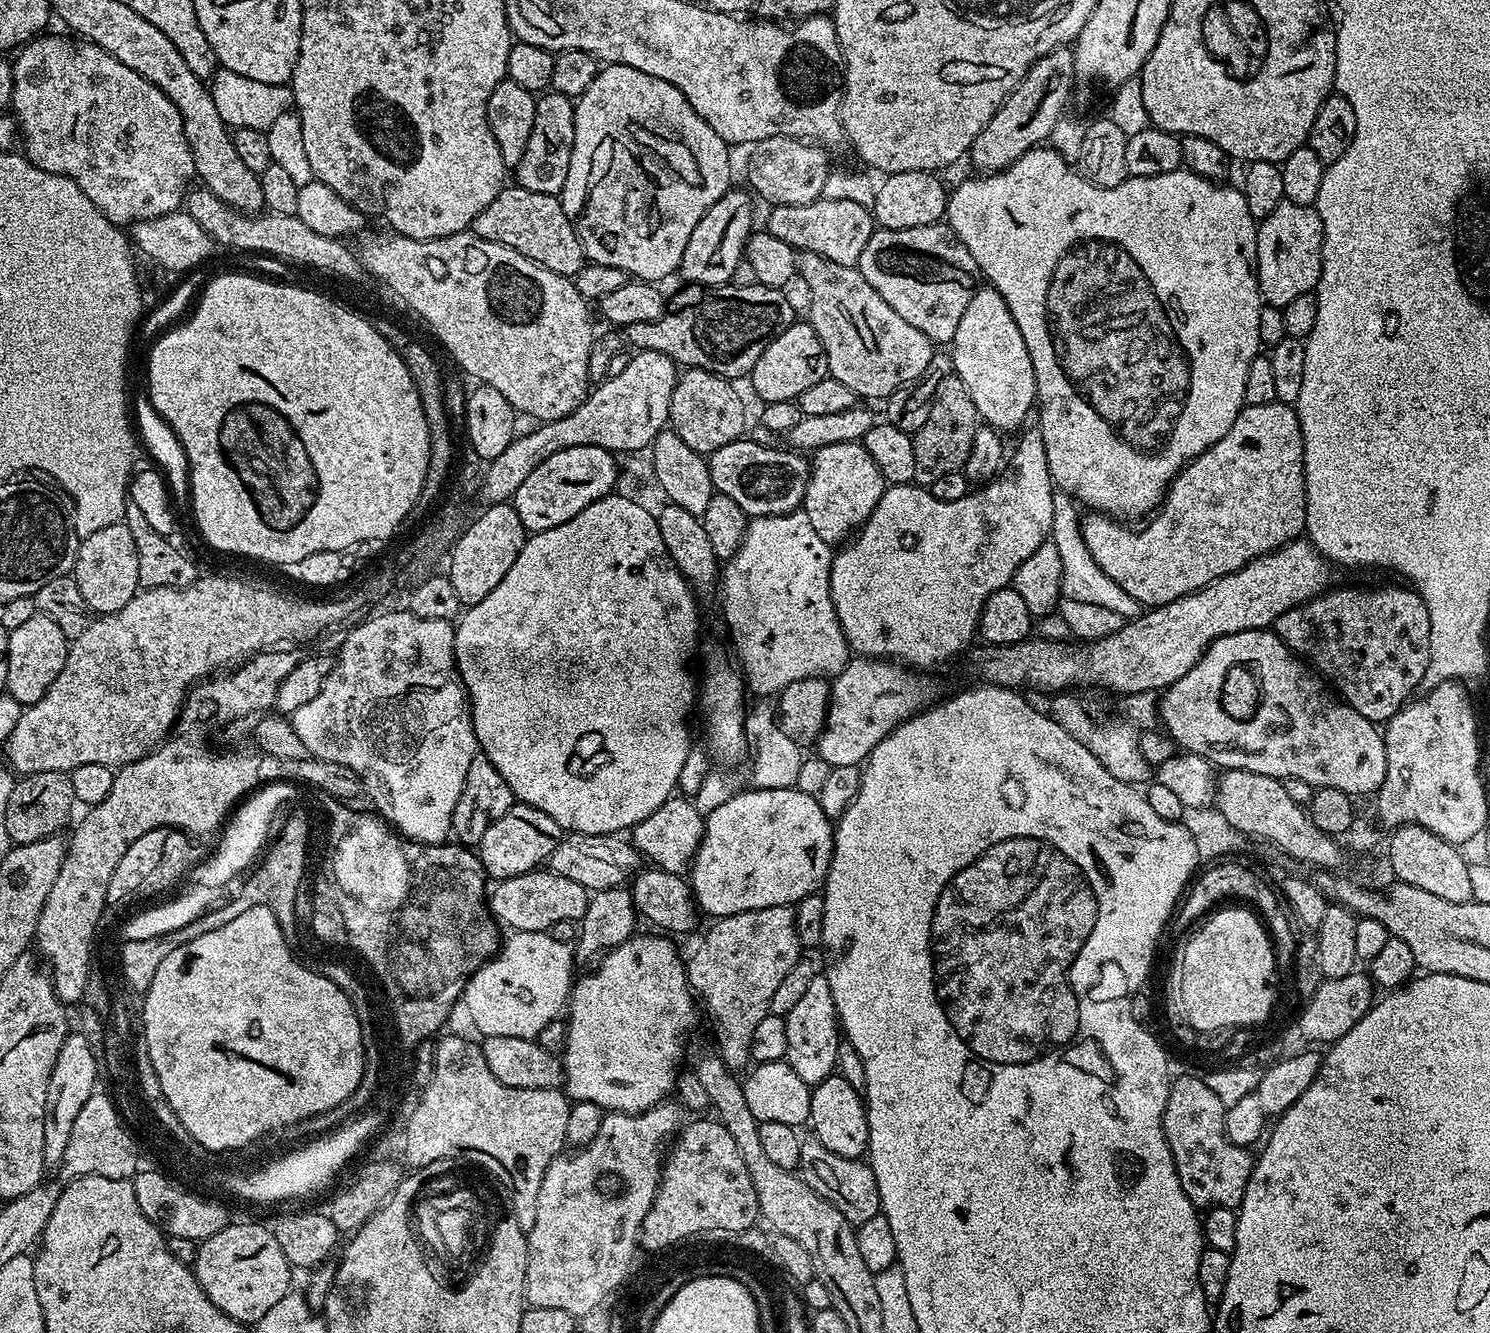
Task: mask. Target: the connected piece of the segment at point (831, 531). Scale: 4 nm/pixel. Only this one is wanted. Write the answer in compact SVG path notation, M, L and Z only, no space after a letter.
M838 442L837 445L822 446L811 453L808 485L801 509L808 515L813 529L822 540L831 546L838 546L845 543L868 520L878 506L885 487L885 478L878 470L878 466L874 466L874 458L870 458L863 443Z

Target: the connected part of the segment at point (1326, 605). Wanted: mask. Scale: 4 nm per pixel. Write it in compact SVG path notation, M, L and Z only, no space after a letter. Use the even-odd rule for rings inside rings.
M1408 586L1335 588L1286 610L1277 618L1274 631L1335 689L1339 699L1370 723L1383 725L1420 688L1430 662L1426 602Z

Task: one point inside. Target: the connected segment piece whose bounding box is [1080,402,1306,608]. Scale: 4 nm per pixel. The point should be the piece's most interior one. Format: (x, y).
(1245, 496)

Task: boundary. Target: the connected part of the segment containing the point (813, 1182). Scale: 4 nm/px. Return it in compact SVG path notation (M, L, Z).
M808 1138L804 1140L802 1146L798 1172L805 1183L812 1187L822 1199L832 1203L837 1210L841 1211L853 1226L870 1222L870 1218L881 1215L878 1182L872 1173L872 1165L863 1159L842 1158L842 1154L834 1154L826 1150L822 1142Z

